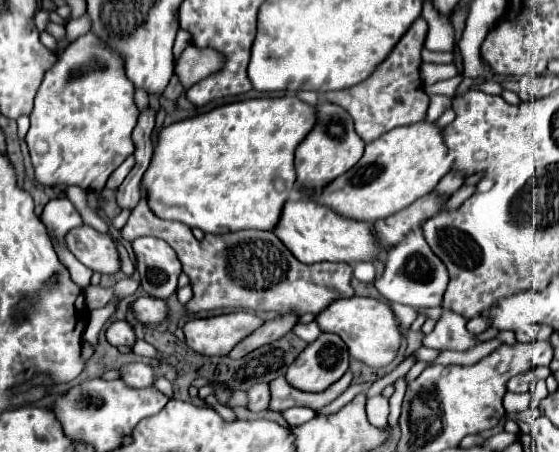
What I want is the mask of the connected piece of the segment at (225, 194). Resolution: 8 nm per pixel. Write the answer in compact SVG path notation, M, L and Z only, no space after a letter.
M283 96L283 98L251 98L251 100L241 100L241 102L231 102L225 106L217 106L209 112L197 114L193 118L185 118L179 122L173 122L165 128L159 130L157 134L157 142L153 148L153 158L151 164L145 172L145 176L141 178L141 190L147 194L147 204L153 210L153 214L157 218L163 220L175 220L175 222L183 222L191 228L201 228L203 232L209 234L225 234L225 232L235 232L235 230L243 230L243 228L257 228L257 230L273 230L273 226L277 224L279 216L281 216L281 206L285 204L285 200L289 198L289 194L293 192L295 186L295 168L293 168L293 152L299 146L299 142L309 134L311 126L315 124L315 108L301 102L297 96Z

